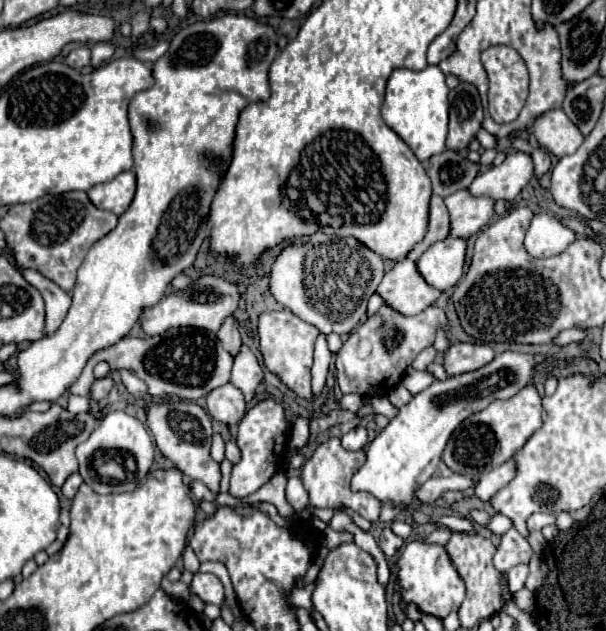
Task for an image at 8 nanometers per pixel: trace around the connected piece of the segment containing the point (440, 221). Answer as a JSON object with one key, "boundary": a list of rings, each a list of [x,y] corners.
{"boundary":[[[432,195],[430,199],[430,215],[428,215],[428,231],[420,243],[414,245],[414,249],[408,253],[408,259],[418,261],[424,251],[434,245],[436,241],[442,241],[448,237],[448,211],[444,207],[442,197]]]}

